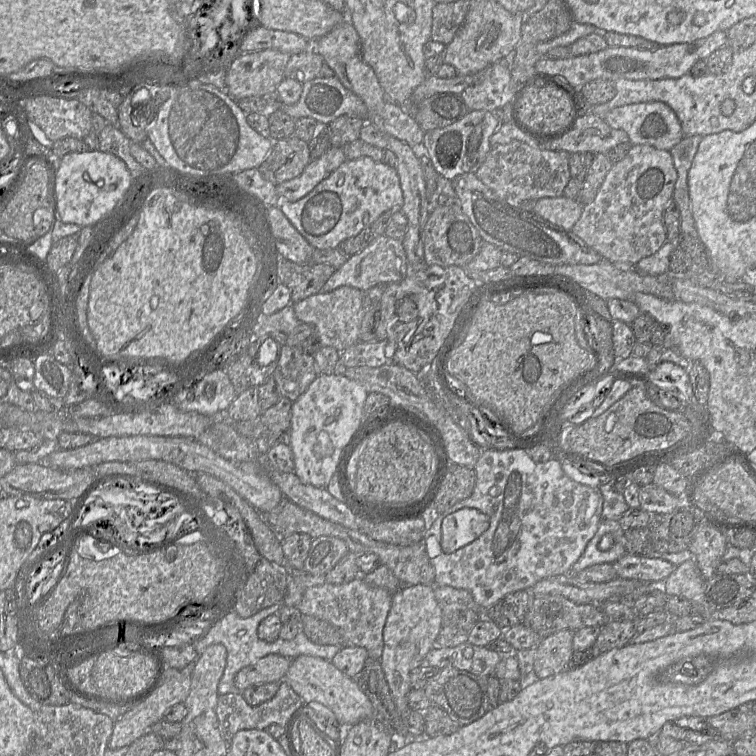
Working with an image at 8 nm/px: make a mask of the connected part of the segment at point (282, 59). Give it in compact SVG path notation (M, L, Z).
M274 49L238 54L226 75L227 93L236 100L249 96L274 97L285 78L290 57Z

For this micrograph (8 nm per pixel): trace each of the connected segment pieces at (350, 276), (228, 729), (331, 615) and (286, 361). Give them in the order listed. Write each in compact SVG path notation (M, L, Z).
M384 235L376 238L362 251L348 257L347 261L335 269L321 289L321 293L331 292L341 286L349 286L361 291L368 291L379 284L395 283L407 275L407 258L401 240Z
M281 681L276 695L269 701L257 706L248 704L241 692L219 695L216 716L219 730L223 738L230 744L233 736L241 730L266 730L270 725L288 726L295 716L305 709L304 705L301 697L286 682Z
M362 577L344 584L322 583L308 588L296 607L301 614L323 620L334 626L344 636L348 646L362 647L367 650L369 658L379 660L383 651L383 628L391 608L393 594L366 584Z
M282 345L272 374L282 397L295 401L318 375L313 355L289 345Z

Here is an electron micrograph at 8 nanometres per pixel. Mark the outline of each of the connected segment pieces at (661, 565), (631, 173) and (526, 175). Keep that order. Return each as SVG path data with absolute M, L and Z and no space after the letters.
M630 553L613 562L612 566L616 572L616 578L658 584L661 584L677 567L661 558L650 558Z
M633 145L622 160L613 164L594 200L584 205L571 231L603 259L636 265L668 241L663 213L673 201L677 177L669 151Z
M520 141L492 147L476 171L476 176L500 198L513 207L530 204L543 197L559 197L570 181L569 156L566 151L534 148Z

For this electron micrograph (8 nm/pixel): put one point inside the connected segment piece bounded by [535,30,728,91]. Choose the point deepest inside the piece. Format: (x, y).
(675, 60)

